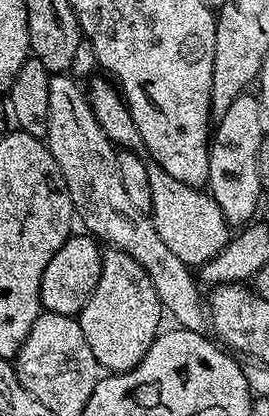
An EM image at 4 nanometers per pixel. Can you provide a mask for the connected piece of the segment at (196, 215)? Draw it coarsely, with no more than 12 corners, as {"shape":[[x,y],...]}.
{"shape":[[148,172],[158,234],[189,266],[227,245],[211,194]]}

